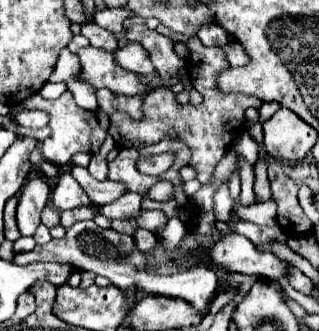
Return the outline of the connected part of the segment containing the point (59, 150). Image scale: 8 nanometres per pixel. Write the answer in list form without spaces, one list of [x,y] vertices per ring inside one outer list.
[[[39,92],[29,96],[27,100],[21,102],[21,106],[25,108],[41,108],[49,114],[49,128],[53,130],[53,134],[41,142],[41,154],[47,162],[53,162],[57,166],[65,166],[69,164],[71,156],[77,152],[87,152],[87,154],[95,154],[99,150],[99,146],[105,140],[105,130],[99,126],[97,122],[97,114],[83,110],[75,104],[71,92],[63,92],[57,100],[45,100]]]

